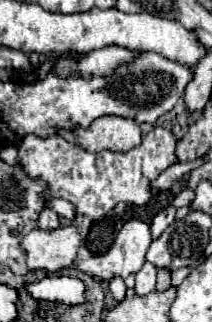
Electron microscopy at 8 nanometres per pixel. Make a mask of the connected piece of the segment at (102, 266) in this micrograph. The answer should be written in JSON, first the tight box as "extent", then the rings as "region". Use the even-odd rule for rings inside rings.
{"extent":[72,219,152,281],"region":[[[130,219],[116,235],[114,245],[106,255],[90,257],[86,261],[76,261],[72,267],[92,275],[98,281],[110,281],[114,277],[128,277],[140,271],[146,261],[146,251],[152,243],[150,227],[144,221]]]}

